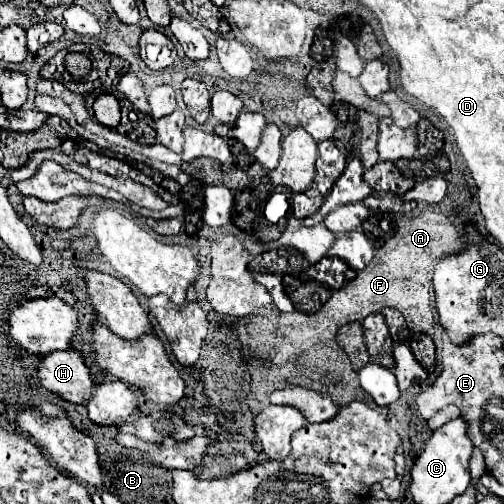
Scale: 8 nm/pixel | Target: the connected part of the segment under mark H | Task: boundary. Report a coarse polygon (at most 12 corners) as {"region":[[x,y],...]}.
{"region":[[76,350],[46,354],[38,364],[44,390],[72,404],[96,388]]}

